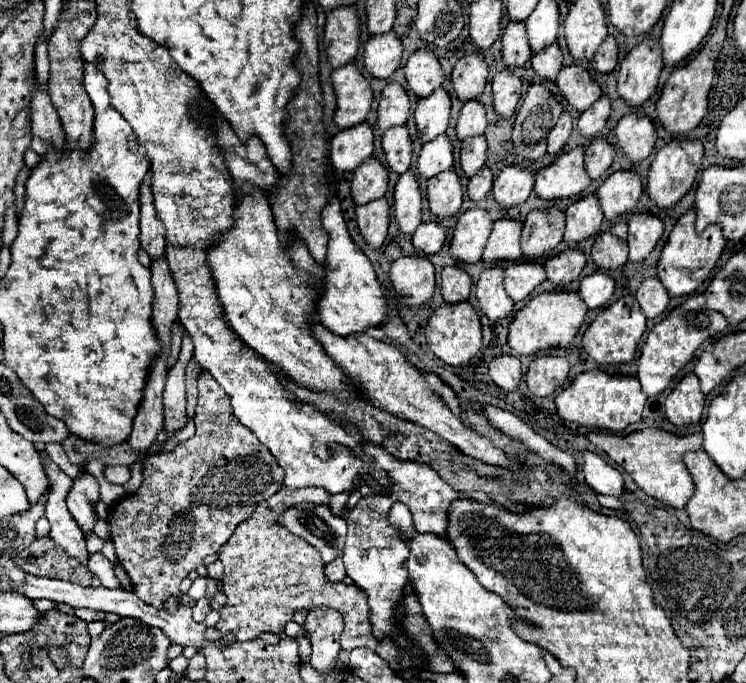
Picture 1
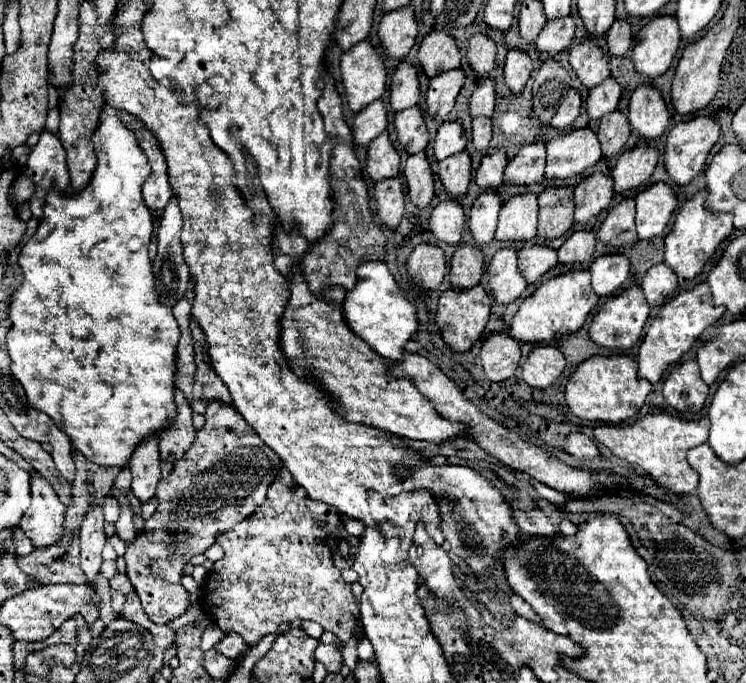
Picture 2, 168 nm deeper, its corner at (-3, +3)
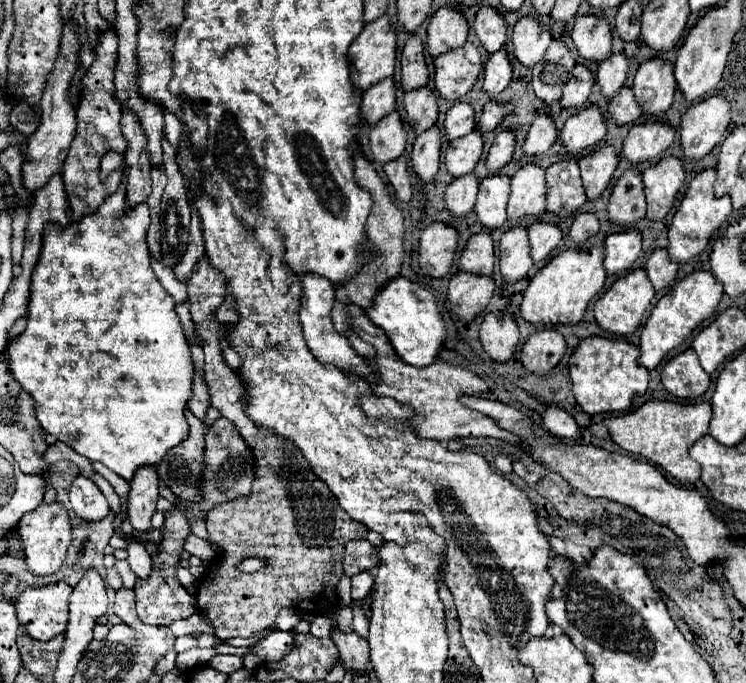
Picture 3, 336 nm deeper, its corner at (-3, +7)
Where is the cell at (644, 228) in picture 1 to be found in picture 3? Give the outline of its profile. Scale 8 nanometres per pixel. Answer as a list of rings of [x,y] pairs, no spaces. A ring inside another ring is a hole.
[[[664,157],[656,165],[648,167],[642,173],[644,179],[644,195],[648,203],[646,219],[662,221],[674,205],[674,199],[684,183],[682,161],[676,157]]]

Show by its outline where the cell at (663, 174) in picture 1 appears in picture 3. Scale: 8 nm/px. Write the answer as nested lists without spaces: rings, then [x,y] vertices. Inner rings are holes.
[[[712,95],[692,105],[680,121],[680,147],[686,159],[698,161],[708,155],[730,125],[730,105],[724,97]]]

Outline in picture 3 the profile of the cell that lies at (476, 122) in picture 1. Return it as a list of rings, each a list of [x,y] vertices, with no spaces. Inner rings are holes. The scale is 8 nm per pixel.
[[[498,51],[490,55],[484,69],[484,93],[488,93],[490,99],[494,99],[506,89],[510,79],[512,79],[512,65],[508,61],[506,51]]]

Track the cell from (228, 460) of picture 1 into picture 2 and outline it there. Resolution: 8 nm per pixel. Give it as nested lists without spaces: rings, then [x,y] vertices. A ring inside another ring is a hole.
[[[218,401],[208,405],[204,429],[198,431],[194,445],[156,489],[156,513],[146,521],[144,533],[126,547],[126,575],[152,623],[170,623],[186,613],[190,595],[180,583],[184,565],[194,555],[204,553],[218,533],[232,529],[264,503],[280,465],[278,455],[250,431],[234,407]]]

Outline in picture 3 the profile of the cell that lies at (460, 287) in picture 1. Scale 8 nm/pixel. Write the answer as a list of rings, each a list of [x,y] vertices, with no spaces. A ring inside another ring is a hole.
[[[486,233],[472,235],[462,249],[460,261],[458,261],[460,271],[466,273],[476,273],[476,275],[492,275],[494,269],[494,243],[492,237]]]

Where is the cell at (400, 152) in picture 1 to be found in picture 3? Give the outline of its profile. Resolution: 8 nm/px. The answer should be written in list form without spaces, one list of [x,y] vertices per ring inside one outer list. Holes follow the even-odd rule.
[[[420,87],[404,95],[404,111],[408,123],[414,127],[414,133],[420,135],[430,129],[438,119],[436,95],[428,87]]]

